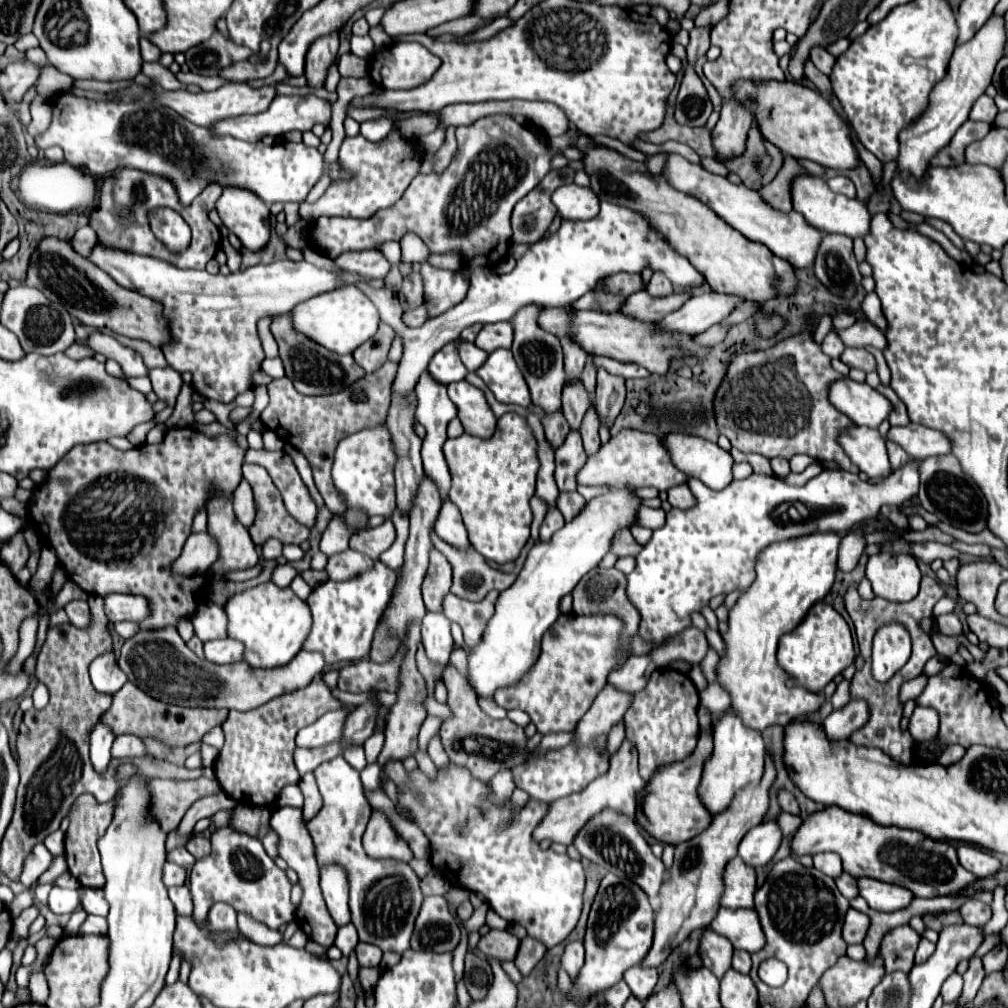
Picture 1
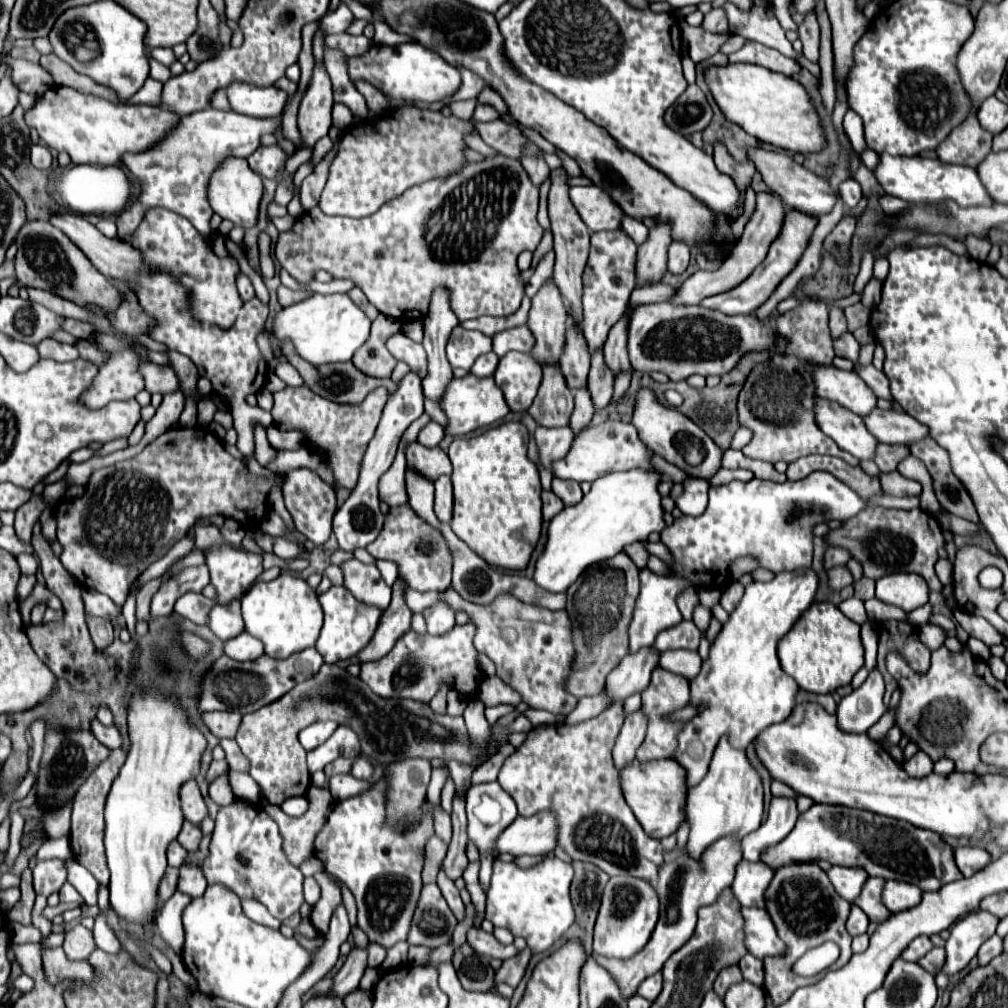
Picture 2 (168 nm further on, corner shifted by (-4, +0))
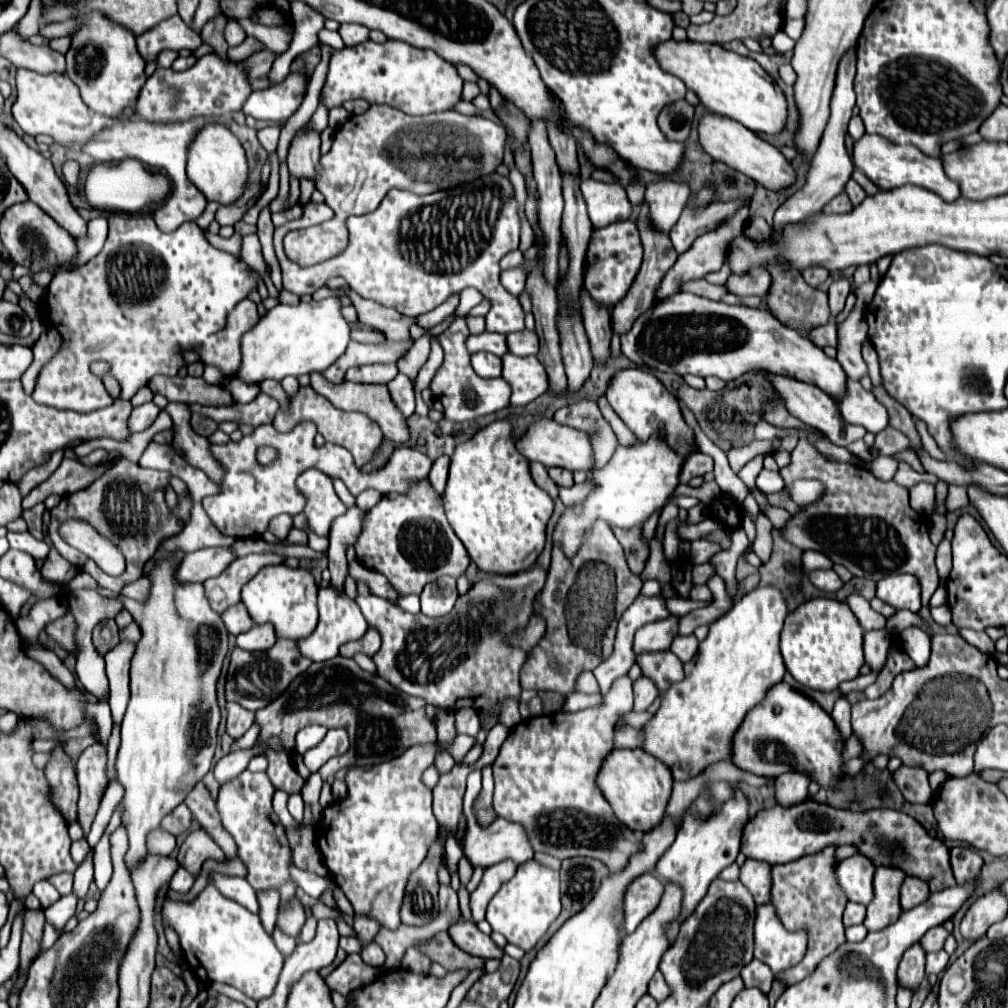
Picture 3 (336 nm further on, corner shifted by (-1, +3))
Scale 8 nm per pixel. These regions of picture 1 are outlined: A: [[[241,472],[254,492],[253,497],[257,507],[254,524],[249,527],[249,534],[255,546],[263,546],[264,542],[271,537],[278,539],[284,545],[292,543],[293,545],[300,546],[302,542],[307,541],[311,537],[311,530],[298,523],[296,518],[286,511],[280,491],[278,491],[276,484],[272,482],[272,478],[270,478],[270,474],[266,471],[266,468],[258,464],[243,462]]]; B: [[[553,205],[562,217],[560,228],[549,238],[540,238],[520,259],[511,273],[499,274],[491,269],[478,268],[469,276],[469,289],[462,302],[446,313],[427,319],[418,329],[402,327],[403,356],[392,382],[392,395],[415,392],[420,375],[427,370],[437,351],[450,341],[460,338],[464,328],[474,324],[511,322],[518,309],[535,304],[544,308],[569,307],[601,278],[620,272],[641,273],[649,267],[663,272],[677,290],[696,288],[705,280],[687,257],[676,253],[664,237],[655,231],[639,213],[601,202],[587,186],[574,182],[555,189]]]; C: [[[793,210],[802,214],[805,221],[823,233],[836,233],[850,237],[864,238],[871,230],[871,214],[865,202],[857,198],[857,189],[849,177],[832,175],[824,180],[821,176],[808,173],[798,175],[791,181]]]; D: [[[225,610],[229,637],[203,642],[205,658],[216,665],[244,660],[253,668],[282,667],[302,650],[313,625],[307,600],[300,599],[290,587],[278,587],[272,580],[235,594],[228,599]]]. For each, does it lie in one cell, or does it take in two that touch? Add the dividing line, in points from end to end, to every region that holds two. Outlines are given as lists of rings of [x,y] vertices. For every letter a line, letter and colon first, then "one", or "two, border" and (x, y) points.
A: one
B: two, border (601, 202), (596, 215), (587, 220), (562, 219)
C: two, border (827, 180), (827, 186), (833, 192), (856, 198)
D: two, border (229, 637), (237, 639), (243, 645), (243, 659)

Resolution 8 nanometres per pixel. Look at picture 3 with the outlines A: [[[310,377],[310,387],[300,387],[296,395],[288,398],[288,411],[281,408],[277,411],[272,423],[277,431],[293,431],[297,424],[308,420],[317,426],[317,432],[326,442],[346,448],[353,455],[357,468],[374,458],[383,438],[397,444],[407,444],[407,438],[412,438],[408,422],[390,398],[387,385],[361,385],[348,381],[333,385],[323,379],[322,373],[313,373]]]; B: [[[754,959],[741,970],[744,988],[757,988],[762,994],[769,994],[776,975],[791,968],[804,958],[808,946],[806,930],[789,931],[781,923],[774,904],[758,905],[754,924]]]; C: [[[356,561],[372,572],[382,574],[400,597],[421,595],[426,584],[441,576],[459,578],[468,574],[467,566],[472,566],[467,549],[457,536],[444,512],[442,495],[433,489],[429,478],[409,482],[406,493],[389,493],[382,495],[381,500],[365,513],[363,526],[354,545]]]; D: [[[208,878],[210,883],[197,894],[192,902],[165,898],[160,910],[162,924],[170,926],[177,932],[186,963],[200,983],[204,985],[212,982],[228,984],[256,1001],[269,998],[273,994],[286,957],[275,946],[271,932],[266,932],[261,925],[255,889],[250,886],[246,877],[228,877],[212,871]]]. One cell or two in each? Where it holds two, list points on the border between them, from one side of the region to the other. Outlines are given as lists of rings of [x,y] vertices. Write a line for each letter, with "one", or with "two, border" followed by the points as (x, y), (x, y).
A: two, border (310, 387), (324, 395), (337, 408), (360, 411), (370, 417), (384, 437)
B: two, border (754, 959), (762, 961), (775, 975)
C: one
D: two, border (210, 883), (230, 899), (257, 914)

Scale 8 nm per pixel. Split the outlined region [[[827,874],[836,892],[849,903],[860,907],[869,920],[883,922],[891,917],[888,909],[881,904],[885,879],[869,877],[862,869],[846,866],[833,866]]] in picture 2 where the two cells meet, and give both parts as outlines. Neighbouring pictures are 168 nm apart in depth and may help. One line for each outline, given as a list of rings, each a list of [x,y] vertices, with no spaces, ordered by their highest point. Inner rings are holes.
[[[833,866],[827,874],[836,892],[851,904],[857,894],[860,894],[861,886],[864,886],[869,878],[868,873],[862,869],[846,866]]]
[[[869,877],[861,886],[860,894],[854,898],[853,904],[857,905],[868,915],[869,920],[883,922],[891,917],[888,909],[881,904],[881,890],[883,889],[885,879]]]

